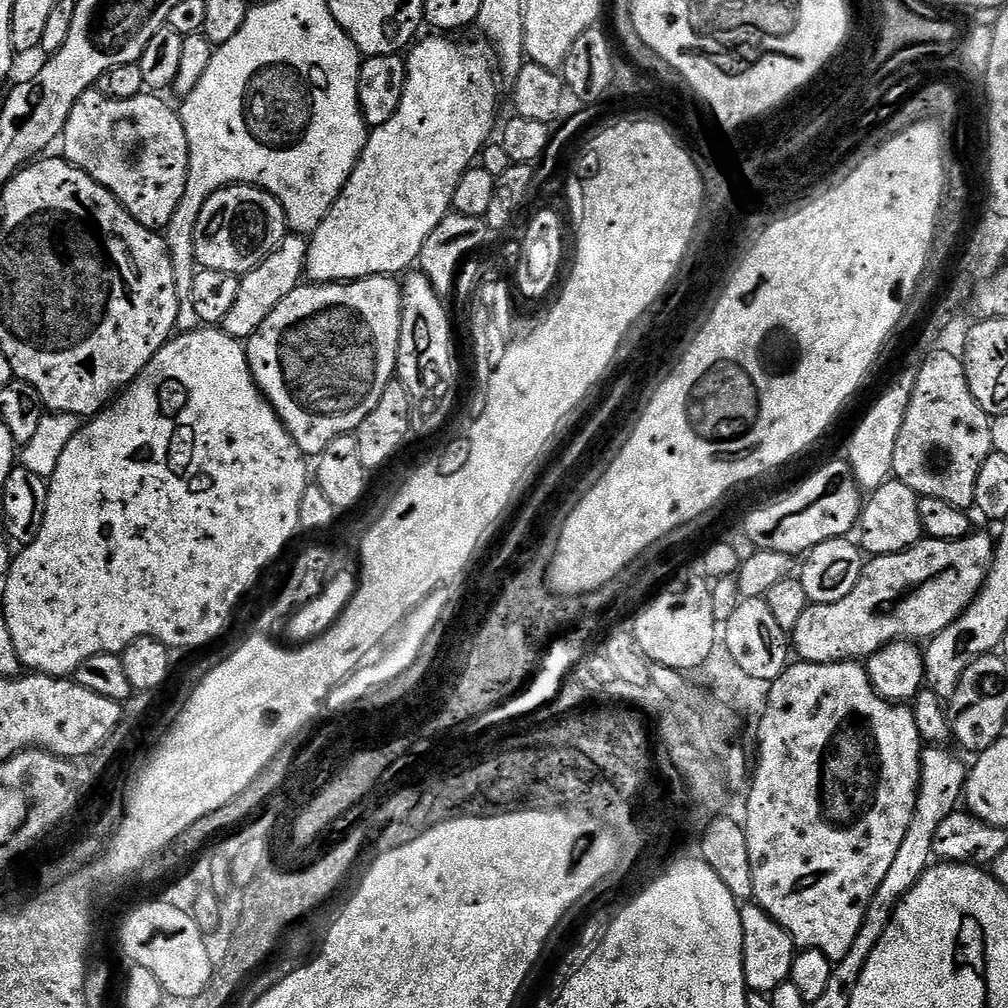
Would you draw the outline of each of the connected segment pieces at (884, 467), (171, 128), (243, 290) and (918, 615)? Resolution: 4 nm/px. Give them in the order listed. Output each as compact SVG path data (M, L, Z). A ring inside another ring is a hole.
M912 374L897 375L893 380L893 384L869 406L868 413L861 418L860 425L853 430L852 437L848 440L846 459L852 468L854 478L864 490L882 486L892 476L894 446L898 446L898 434L902 430L906 410L910 406L910 394L914 394L916 379Z
M98 90L84 92L70 110L70 118L64 127L62 156L75 168L89 172L104 188L110 189L121 206L138 222L142 222L142 226L164 230L170 218L174 218L174 210L178 210L178 202L182 202L182 194L186 190L188 143L177 109L156 96L159 95L141 94L134 98L115 100Z
M289 234L284 237L277 251L271 252L262 263L254 266L254 270L243 273L234 307L227 312L222 325L224 332L241 342L255 334L258 326L262 326L262 322L266 322L266 318L274 314L274 306L278 306L278 302L282 302L286 294L300 287L306 276L304 267L307 253L308 240L300 234Z
M973 531L962 540L934 540L931 538L922 538L912 548L908 548L904 552L898 554L890 554L889 556L873 556L867 561L862 570L862 574L858 578L858 582L854 586L854 590L850 590L850 594L846 594L846 598L842 598L839 602L826 602L825 604L809 603L806 614L802 614L802 618L798 621L798 626L794 626L794 630L790 634L790 644L801 661L806 664L829 664L830 662L838 662L839 660L863 661L865 658L872 656L890 643L896 641L913 641L927 642L933 636L937 636L942 630L946 630L946 626L950 626L957 618L964 613L972 604L972 599L980 592L981 586L984 585L984 579L988 577L988 568L992 564L992 554L994 551L993 537L988 537L986 533Z

